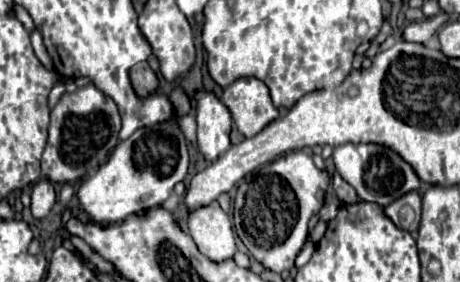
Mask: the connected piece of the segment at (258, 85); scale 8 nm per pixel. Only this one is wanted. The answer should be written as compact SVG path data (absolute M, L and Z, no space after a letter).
M240 78L224 88L222 102L232 114L236 128L246 136L256 136L266 124L278 118L268 88L258 78Z

